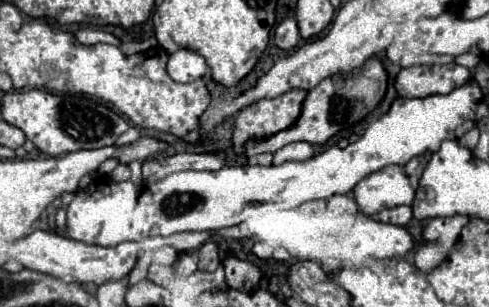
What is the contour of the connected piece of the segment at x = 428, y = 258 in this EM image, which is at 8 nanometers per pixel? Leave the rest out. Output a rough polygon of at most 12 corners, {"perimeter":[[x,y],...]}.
{"perimeter":[[467,216],[429,220],[415,266],[431,272],[457,244]]}

